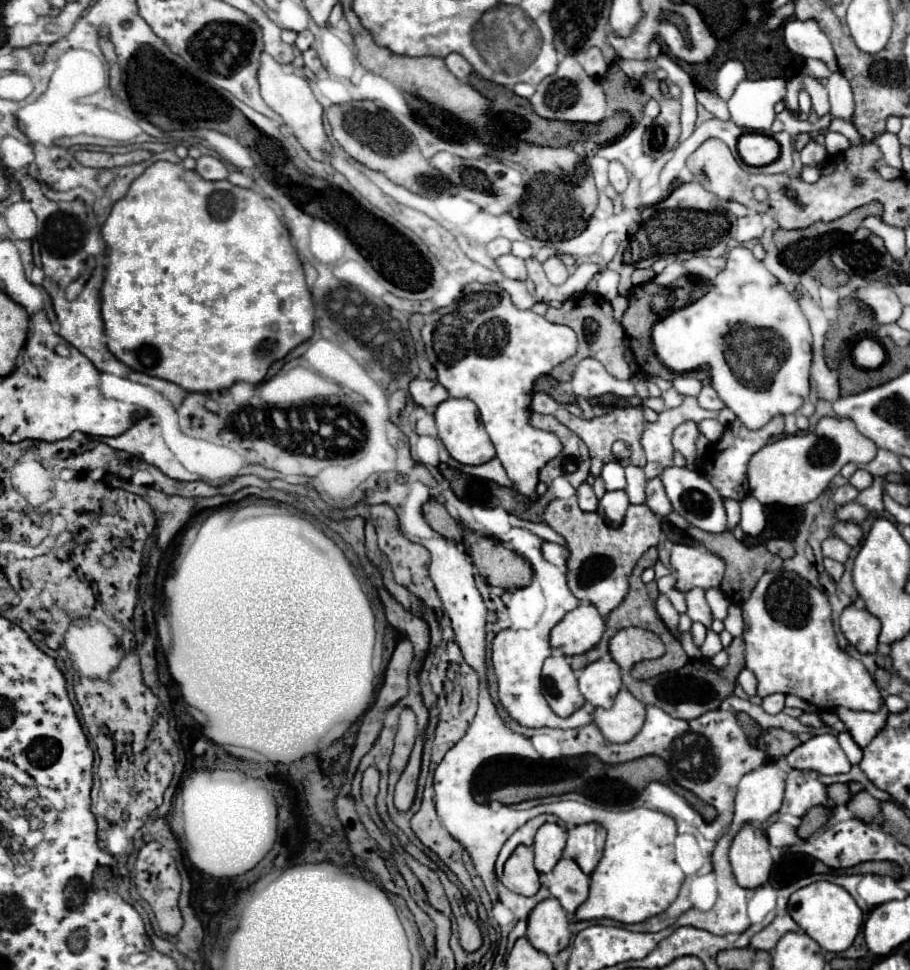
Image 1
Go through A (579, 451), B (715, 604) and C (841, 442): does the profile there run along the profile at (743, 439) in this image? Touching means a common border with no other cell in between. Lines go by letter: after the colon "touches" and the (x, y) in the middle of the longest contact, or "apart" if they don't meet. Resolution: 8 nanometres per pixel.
A: apart
B: apart
C: touches (752, 456)

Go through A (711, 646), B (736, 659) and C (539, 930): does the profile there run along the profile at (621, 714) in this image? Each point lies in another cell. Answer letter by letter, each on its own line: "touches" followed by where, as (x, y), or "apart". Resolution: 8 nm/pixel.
A: apart
B: touches (633, 695)
C: apart

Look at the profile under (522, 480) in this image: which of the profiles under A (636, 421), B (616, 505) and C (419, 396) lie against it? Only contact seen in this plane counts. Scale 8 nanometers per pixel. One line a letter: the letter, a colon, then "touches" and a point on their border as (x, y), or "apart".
A: touches (531, 401)
B: apart
C: touches (444, 387)

